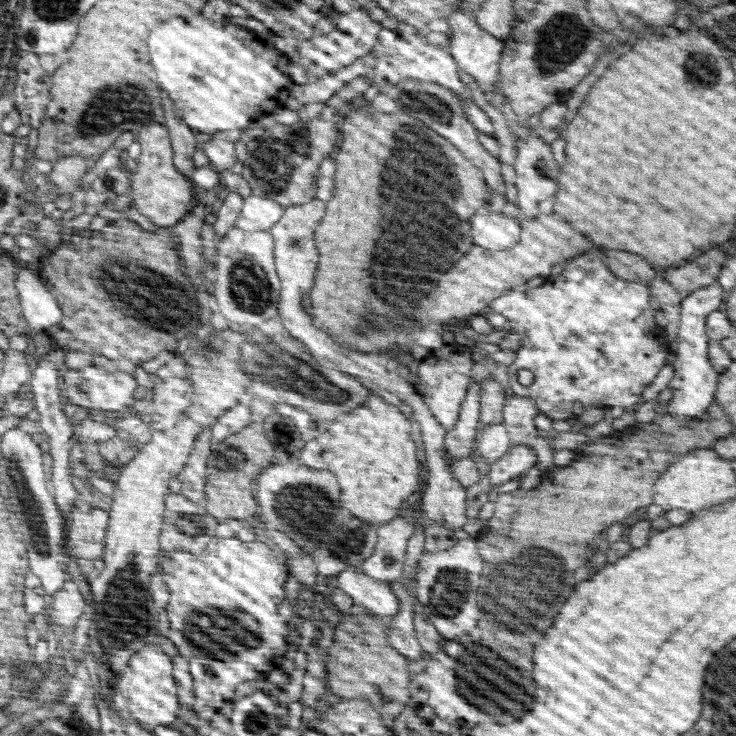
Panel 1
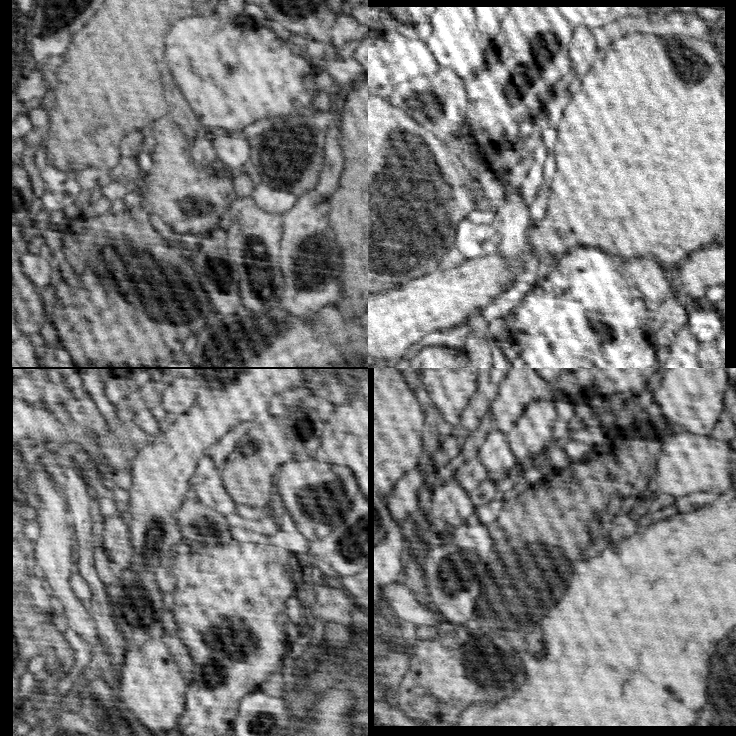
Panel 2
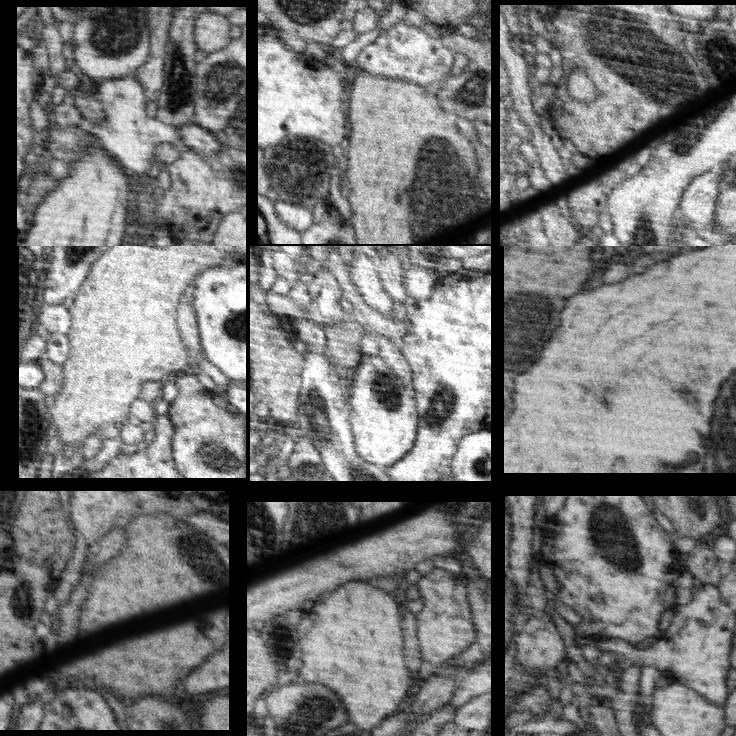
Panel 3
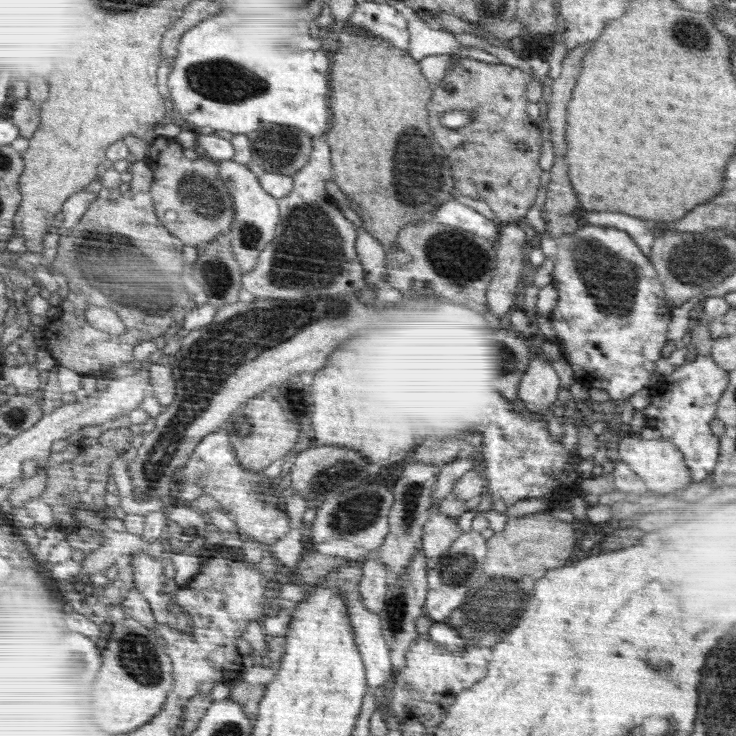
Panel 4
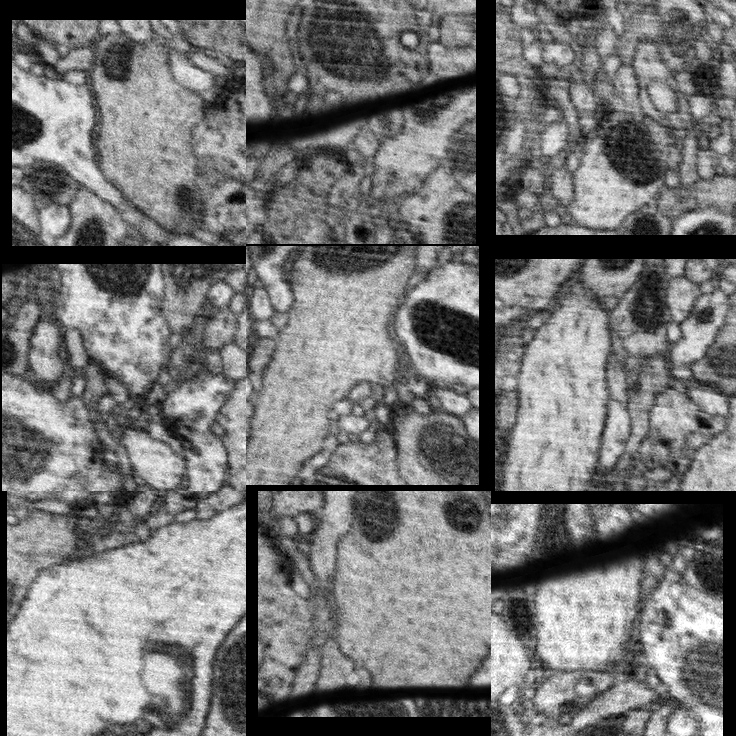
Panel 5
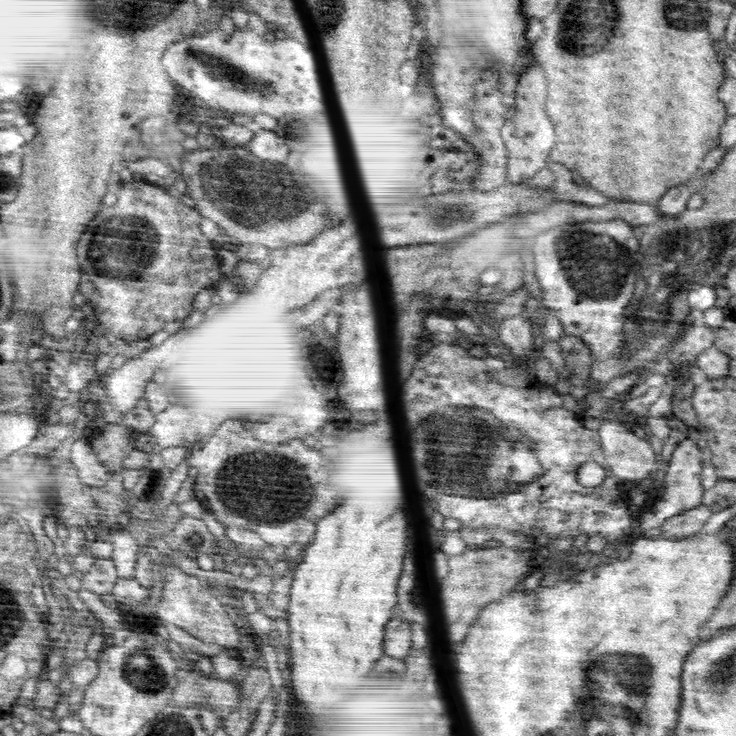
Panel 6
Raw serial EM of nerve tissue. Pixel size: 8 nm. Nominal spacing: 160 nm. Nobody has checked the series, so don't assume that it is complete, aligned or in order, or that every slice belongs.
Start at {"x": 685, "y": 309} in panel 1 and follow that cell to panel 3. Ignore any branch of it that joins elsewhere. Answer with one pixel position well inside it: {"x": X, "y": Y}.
{"x": 696, "y": 651}

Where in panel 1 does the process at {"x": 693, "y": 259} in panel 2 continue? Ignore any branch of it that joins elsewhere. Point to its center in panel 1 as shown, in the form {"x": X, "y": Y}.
{"x": 686, "y": 278}

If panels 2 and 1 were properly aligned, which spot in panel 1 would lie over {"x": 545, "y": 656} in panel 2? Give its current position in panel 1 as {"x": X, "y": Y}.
{"x": 539, "y": 667}

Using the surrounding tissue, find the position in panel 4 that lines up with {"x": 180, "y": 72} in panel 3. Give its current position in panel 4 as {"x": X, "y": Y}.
{"x": 414, "y": 565}

